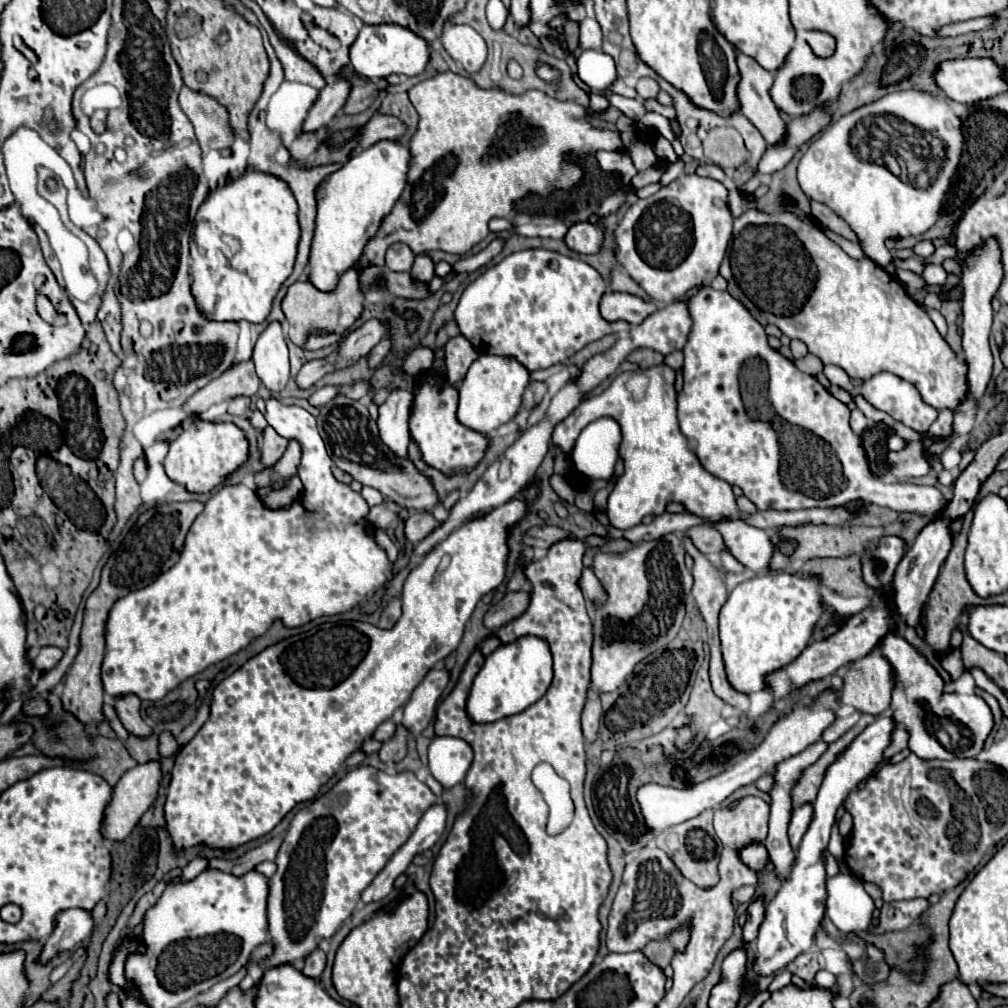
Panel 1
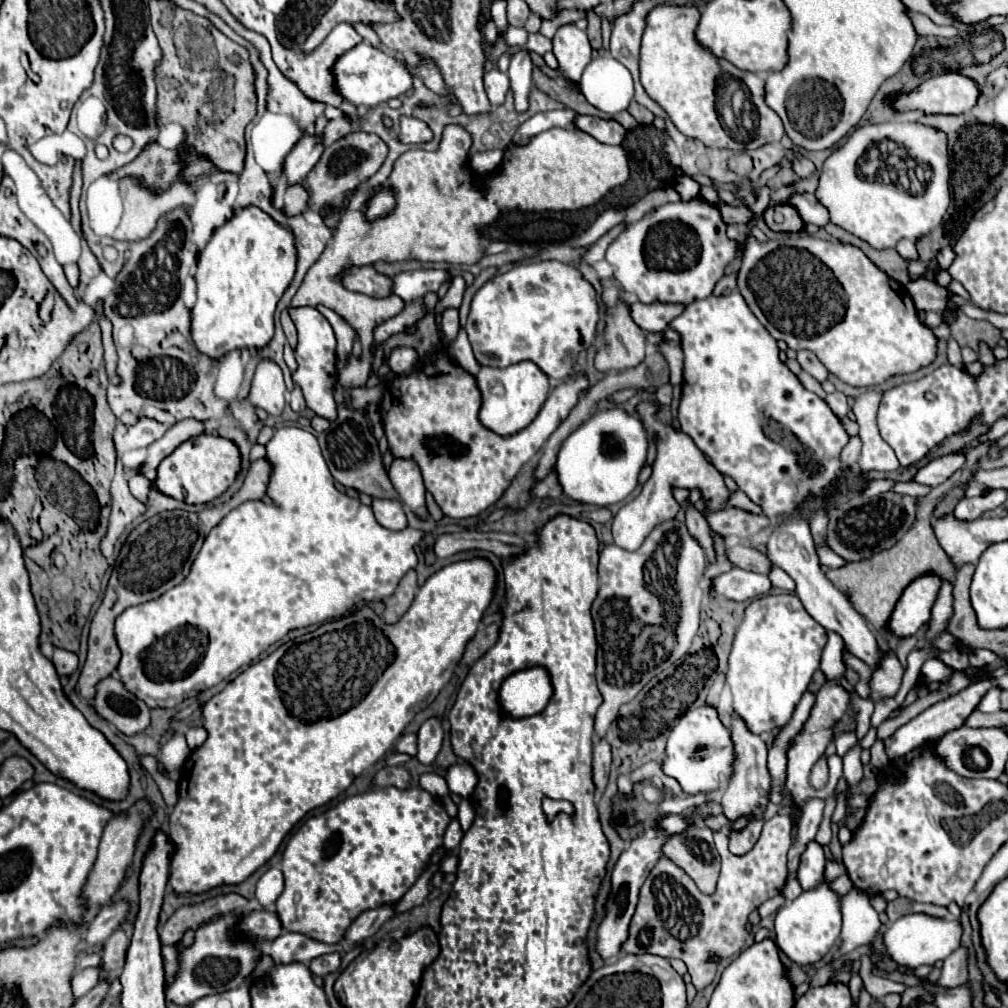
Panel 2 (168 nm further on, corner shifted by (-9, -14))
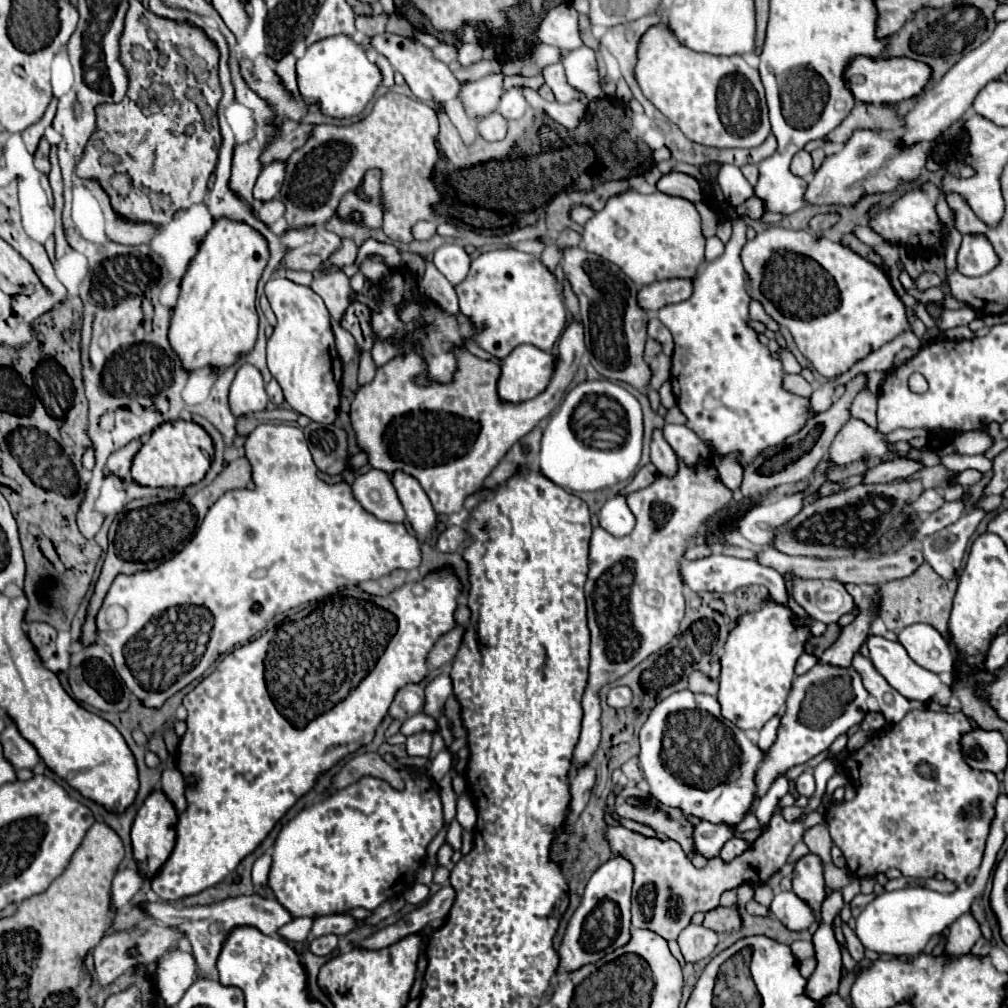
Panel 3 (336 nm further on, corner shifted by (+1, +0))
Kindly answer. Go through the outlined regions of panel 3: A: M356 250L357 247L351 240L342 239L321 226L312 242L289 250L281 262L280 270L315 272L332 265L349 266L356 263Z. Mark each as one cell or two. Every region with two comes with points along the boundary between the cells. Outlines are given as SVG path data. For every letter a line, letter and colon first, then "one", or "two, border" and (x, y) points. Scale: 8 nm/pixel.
A: two, border (342, 239), (340, 247), (320, 266), (321, 268)

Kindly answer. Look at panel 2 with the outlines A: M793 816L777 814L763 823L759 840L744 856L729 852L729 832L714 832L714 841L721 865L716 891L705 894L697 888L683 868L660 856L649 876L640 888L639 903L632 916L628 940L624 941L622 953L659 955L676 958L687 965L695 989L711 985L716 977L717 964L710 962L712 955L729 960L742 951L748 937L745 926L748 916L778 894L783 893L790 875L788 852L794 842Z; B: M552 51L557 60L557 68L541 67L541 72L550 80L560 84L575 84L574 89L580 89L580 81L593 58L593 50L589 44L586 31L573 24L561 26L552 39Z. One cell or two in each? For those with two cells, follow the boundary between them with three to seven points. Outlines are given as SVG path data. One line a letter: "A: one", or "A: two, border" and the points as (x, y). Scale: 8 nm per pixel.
A: one
B: one

